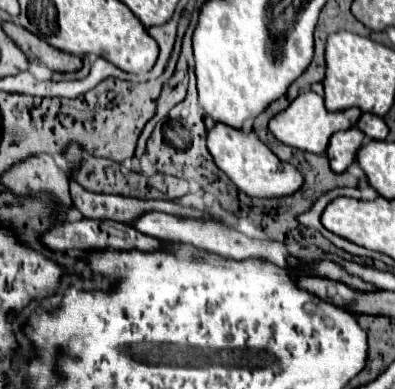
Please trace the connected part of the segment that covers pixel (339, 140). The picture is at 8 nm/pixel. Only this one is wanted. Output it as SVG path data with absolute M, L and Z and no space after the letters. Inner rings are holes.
M354 126L344 130L344 132L336 132L330 138L330 144L326 150L326 156L330 160L330 168L336 174L344 172L354 162L356 152L362 146L362 142L364 142L364 134Z

